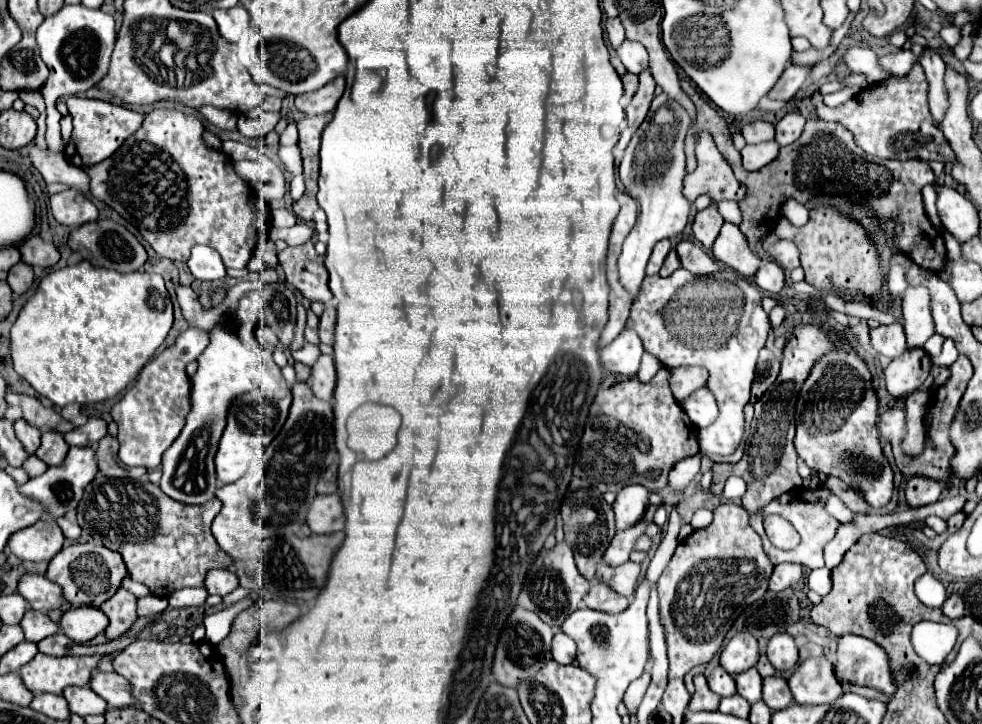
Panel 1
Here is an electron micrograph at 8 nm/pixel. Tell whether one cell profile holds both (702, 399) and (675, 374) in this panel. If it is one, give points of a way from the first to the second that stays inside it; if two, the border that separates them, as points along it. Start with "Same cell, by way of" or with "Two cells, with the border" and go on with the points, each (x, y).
Two cells, with the border (679, 402), (682, 402), (686, 397), (688, 397), (688, 395), (690, 395), (690, 393), (696, 392), (696, 389), (701, 389), (706, 386)

